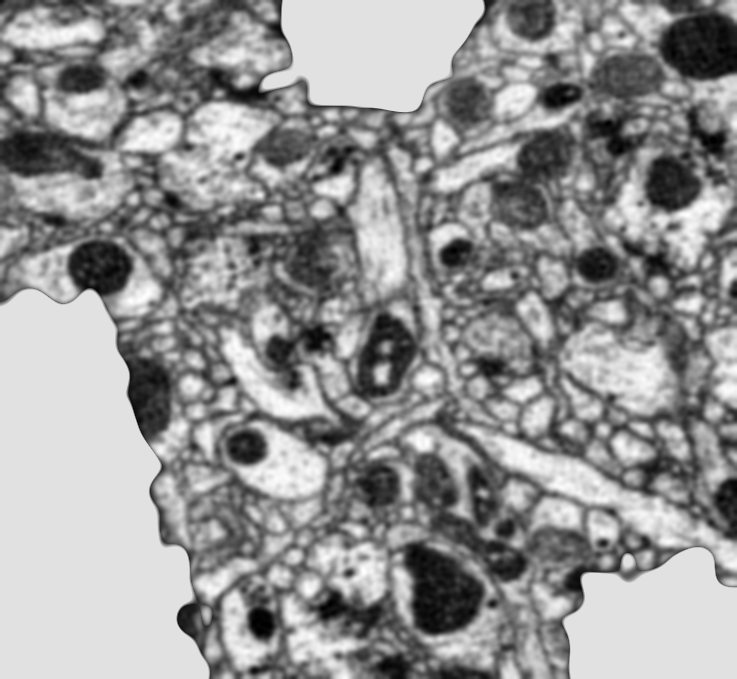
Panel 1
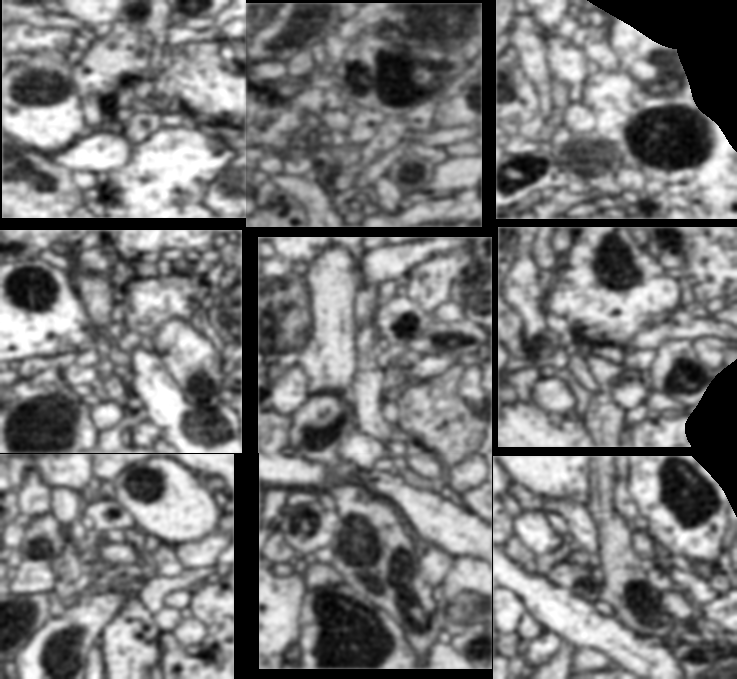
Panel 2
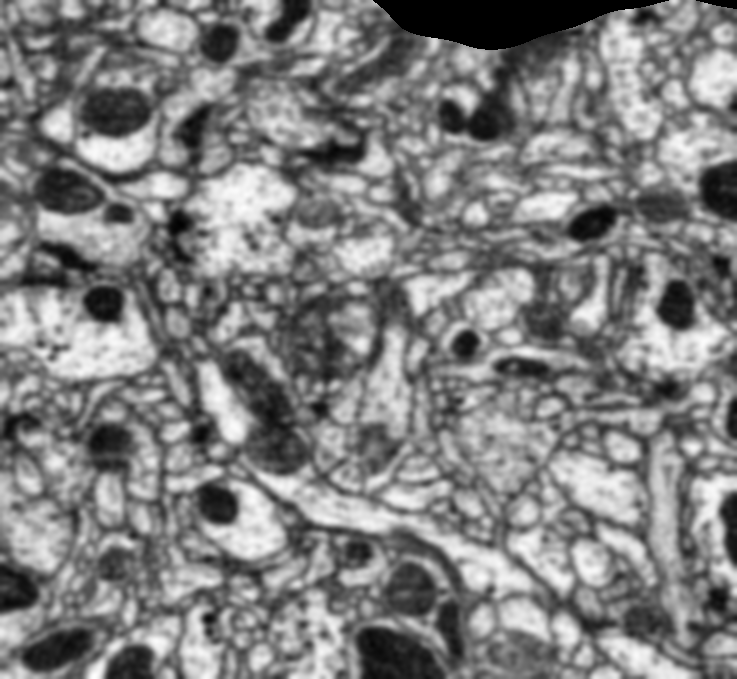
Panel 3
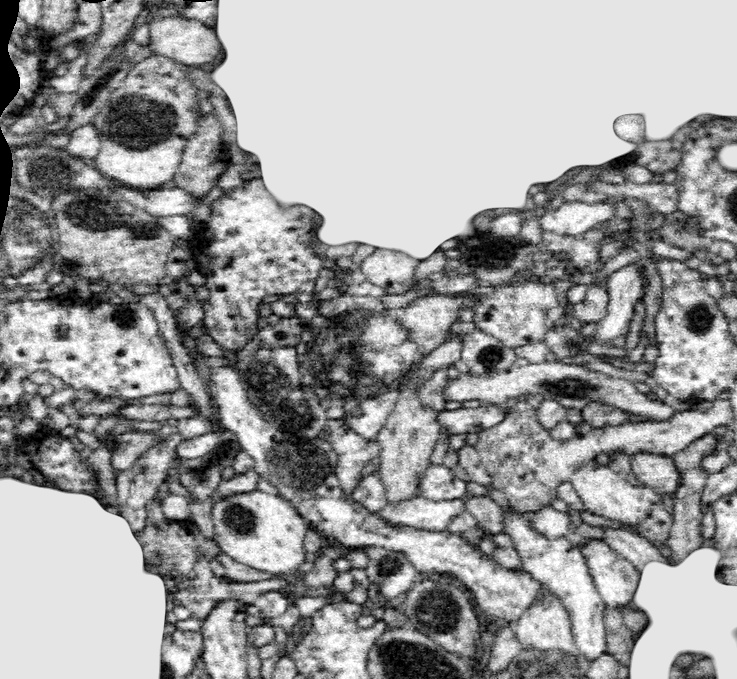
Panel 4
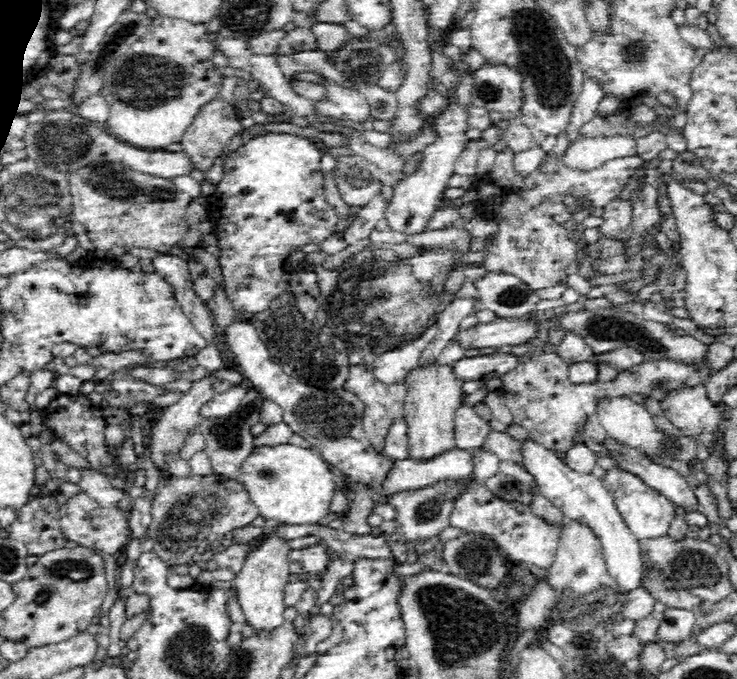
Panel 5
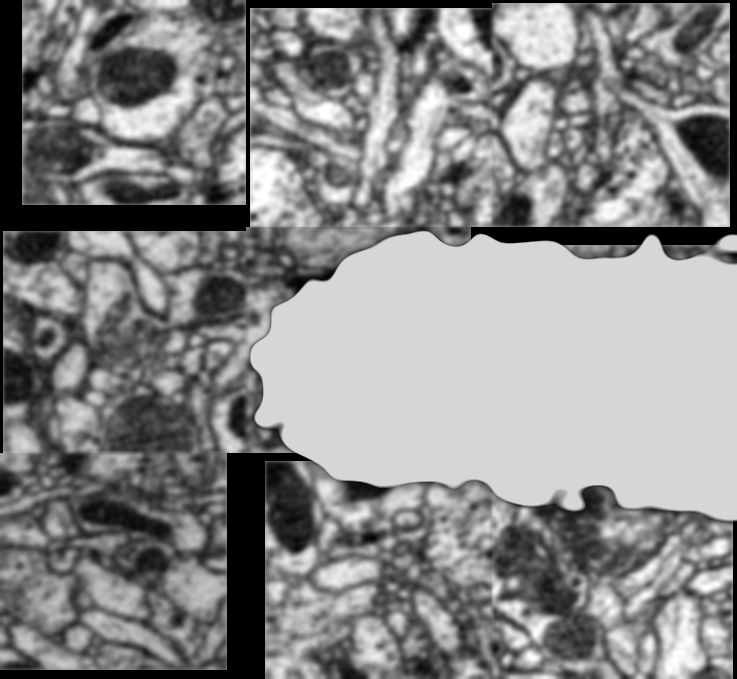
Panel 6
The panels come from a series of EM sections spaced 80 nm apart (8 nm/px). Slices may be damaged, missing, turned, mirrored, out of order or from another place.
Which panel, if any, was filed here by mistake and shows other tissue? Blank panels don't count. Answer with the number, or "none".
none

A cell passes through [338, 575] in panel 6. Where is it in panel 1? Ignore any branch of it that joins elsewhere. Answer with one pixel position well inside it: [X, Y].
[511, 101]

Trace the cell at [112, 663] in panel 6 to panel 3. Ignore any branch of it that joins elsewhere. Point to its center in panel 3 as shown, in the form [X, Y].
[594, 564]

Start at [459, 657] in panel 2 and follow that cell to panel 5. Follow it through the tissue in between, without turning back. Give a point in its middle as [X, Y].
[537, 670]

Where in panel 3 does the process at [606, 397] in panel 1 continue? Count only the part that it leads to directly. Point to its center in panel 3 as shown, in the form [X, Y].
[594, 485]

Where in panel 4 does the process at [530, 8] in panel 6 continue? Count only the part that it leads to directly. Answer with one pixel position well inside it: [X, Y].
[258, 529]

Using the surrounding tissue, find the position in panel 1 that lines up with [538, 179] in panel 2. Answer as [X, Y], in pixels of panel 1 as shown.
[579, 105]

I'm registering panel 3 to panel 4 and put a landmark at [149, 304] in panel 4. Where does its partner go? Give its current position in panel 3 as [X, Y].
[124, 289]

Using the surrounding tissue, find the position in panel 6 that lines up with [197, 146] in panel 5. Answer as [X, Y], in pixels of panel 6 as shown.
[195, 136]

